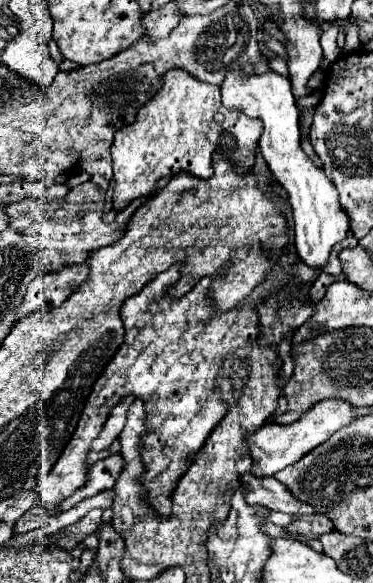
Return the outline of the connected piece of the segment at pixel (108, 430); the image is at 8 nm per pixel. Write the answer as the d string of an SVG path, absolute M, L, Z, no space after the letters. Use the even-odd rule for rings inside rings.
M126 396L116 408L112 408L112 416L106 420L100 436L92 442L92 450L94 450L94 452L108 448L108 446L116 440L116 436L122 432L122 428L124 428L124 424L126 424L126 410L128 410L128 406L130 406L132 402L134 402L132 396Z

